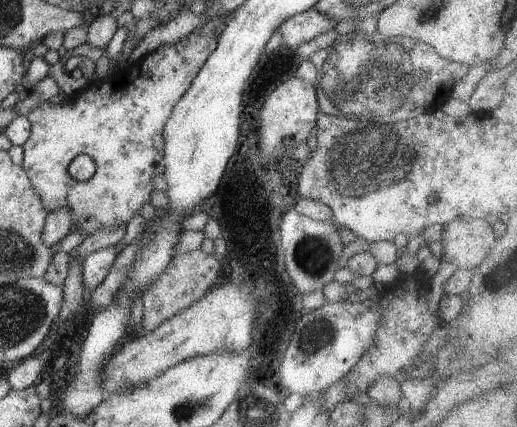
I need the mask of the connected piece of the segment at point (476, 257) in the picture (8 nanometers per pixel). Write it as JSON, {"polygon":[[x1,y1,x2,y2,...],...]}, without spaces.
{"polygon":[[458,217,442,226,440,244,443,246,443,253,440,260,450,262,459,268,480,264,485,258,486,251,494,243,494,231,484,220]]}

